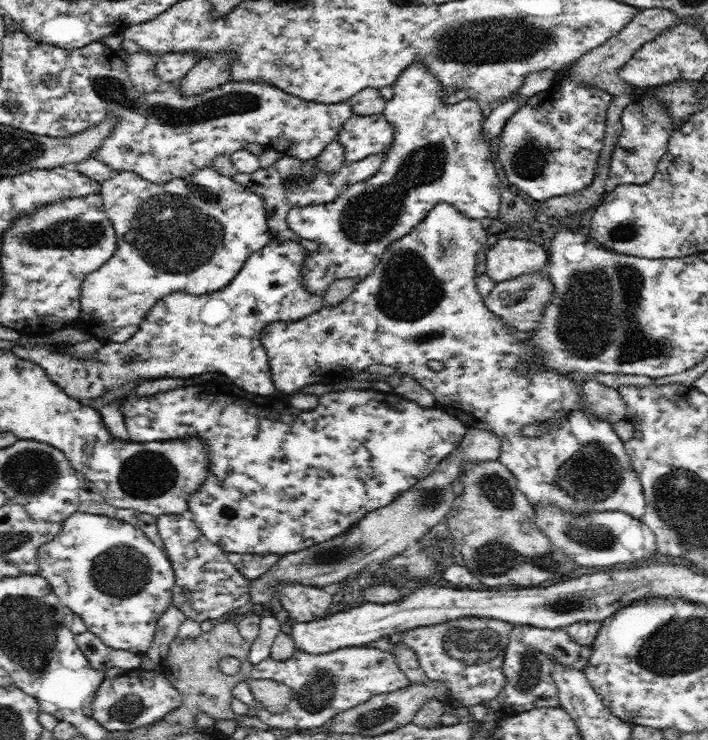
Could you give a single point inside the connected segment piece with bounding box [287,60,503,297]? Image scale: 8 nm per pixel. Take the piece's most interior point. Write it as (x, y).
(438, 154)

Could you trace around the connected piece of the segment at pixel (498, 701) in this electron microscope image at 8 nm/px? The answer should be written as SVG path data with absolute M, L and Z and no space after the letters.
M515 625L510 631L508 646L503 658L504 686L496 699L487 705L498 715L512 717L532 708L557 707L559 698L551 666L562 663L571 669L583 671L592 656L591 646L576 644L564 629L538 628L532 625Z

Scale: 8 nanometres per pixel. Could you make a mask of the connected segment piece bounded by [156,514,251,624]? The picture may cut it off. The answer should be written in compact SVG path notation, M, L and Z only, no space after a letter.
M184 514L161 515L156 521L165 553L170 559L175 574L173 588L173 605L201 624L204 620L214 620L224 614L240 608L250 601L251 580L248 580L232 561L222 547L210 542L197 527L193 519Z

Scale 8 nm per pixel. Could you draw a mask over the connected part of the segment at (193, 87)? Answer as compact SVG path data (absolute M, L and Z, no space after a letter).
M222 50L212 54L210 58L200 59L186 76L179 80L179 89L184 96L198 96L218 88L230 81L230 67L227 63L231 59L229 50Z

